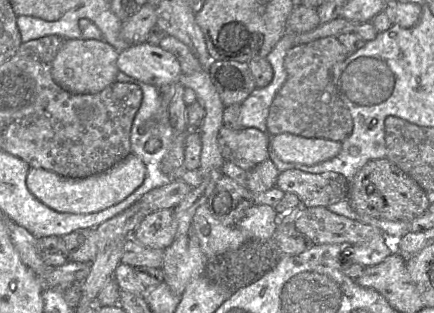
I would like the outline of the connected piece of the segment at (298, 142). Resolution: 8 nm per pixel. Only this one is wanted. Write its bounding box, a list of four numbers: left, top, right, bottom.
[270,133,341,166]

